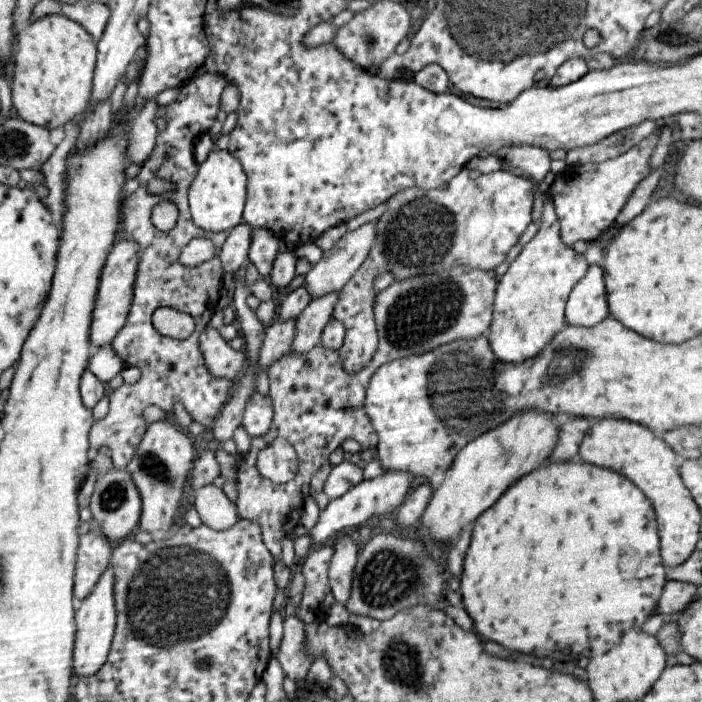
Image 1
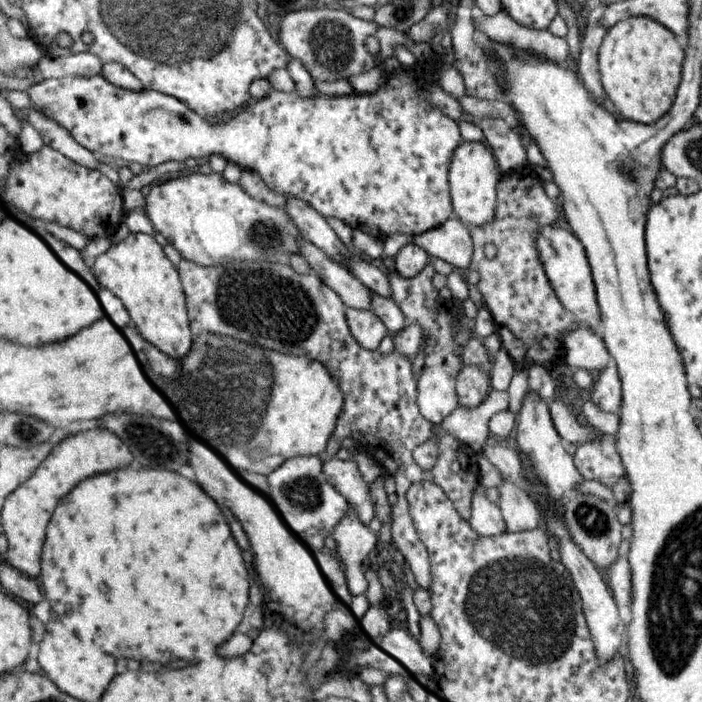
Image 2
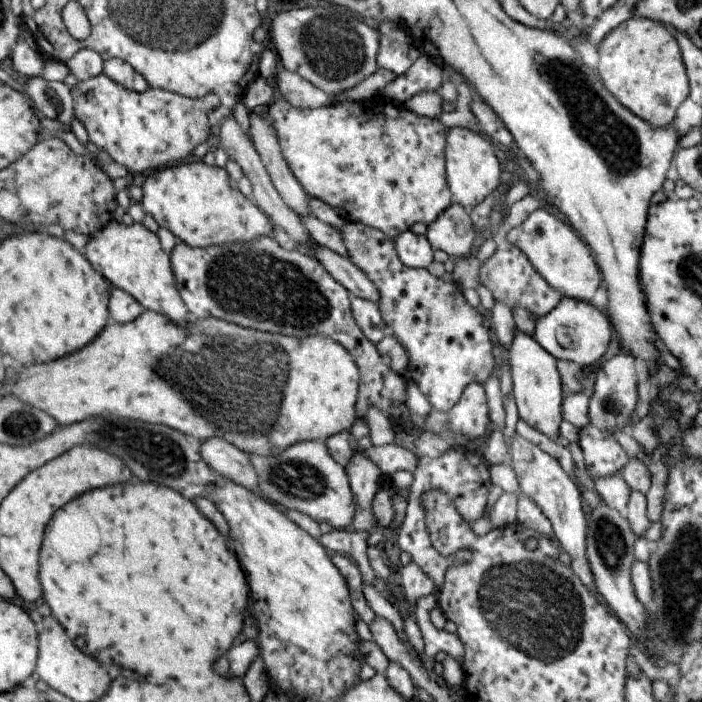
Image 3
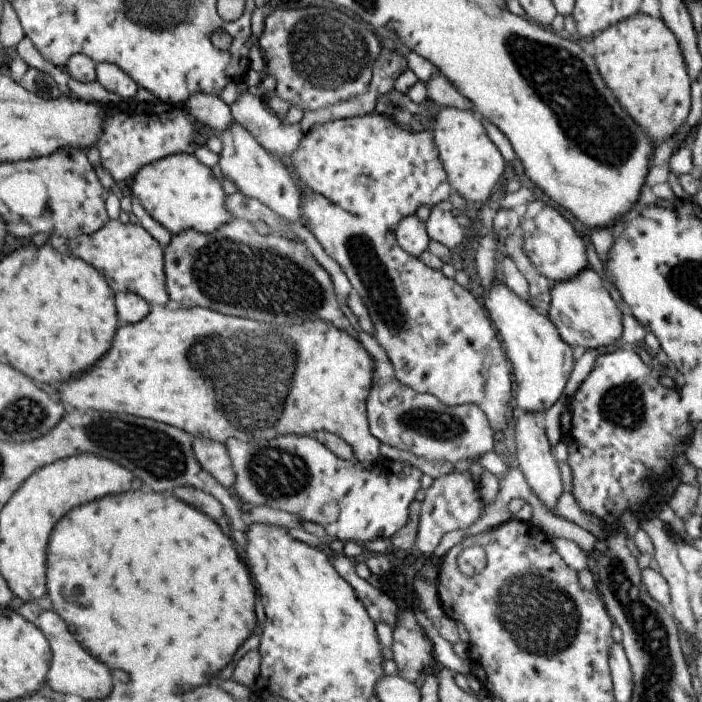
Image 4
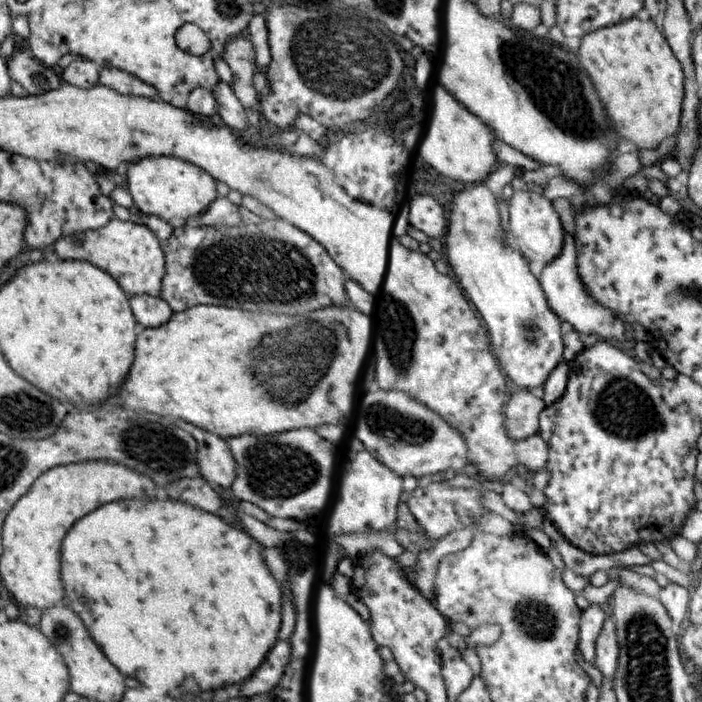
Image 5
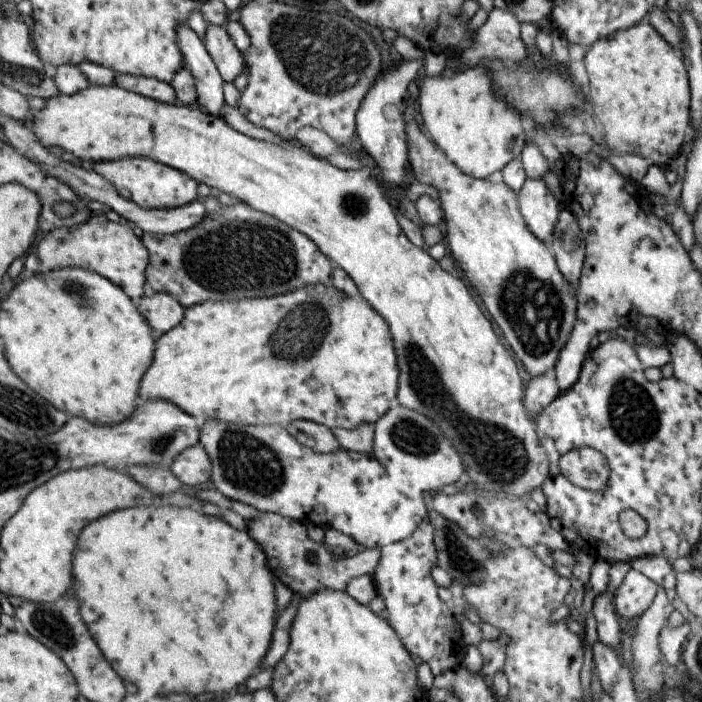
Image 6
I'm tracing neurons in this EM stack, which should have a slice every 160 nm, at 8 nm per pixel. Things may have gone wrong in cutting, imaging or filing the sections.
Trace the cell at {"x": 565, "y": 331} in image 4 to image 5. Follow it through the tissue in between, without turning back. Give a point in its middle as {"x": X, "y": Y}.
{"x": 561, "y": 279}

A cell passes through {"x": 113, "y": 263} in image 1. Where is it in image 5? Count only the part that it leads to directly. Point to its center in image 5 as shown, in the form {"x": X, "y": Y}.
{"x": 536, "y": 227}

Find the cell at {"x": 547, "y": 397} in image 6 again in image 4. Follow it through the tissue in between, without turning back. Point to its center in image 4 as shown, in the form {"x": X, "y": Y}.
{"x": 535, "y": 455}

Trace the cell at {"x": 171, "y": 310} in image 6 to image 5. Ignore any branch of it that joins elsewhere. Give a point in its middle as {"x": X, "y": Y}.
{"x": 152, "y": 311}

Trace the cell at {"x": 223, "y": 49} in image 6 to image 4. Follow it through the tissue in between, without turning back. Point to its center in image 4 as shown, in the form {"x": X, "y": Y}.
{"x": 282, "y": 140}

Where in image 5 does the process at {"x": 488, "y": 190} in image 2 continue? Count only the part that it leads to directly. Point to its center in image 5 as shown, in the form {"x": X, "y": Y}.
{"x": 457, "y": 145}

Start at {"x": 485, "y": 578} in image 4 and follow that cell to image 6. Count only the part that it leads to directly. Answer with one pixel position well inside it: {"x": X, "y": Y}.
{"x": 544, "y": 665}

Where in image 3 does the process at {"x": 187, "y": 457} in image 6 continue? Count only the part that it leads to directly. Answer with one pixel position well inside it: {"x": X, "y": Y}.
{"x": 229, "y": 461}

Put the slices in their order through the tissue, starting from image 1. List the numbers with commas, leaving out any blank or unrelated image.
1, 2, 3, 4, 5, 6

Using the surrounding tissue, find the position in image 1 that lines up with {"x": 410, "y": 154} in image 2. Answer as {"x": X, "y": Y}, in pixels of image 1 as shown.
{"x": 289, "y": 152}

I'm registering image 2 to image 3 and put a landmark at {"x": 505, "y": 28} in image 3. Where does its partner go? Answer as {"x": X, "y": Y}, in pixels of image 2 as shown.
{"x": 503, "y": 29}

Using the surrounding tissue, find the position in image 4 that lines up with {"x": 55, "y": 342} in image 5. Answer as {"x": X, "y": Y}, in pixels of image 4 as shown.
{"x": 50, "y": 341}

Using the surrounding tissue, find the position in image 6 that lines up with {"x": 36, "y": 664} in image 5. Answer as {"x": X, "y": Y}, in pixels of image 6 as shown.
{"x": 31, "y": 663}

